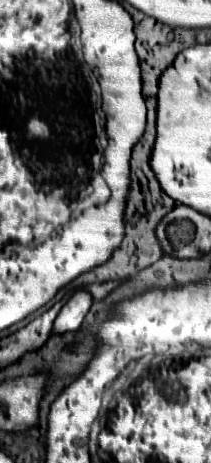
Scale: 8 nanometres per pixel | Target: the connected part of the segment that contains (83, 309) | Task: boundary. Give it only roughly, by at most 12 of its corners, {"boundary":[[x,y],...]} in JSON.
{"boundary":[[75,292],[61,308],[53,334],[77,332],[93,304],[87,292]]}

